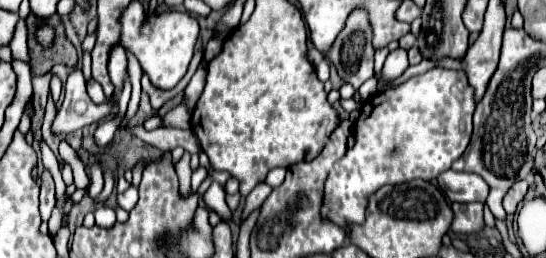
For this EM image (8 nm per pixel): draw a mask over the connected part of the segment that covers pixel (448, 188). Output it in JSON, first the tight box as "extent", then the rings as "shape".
{"extent":[437,169,487,203],"shape":[[[449,169],[437,177],[437,183],[451,203],[483,203],[487,199],[487,183],[483,183],[479,175],[457,173]]]}

